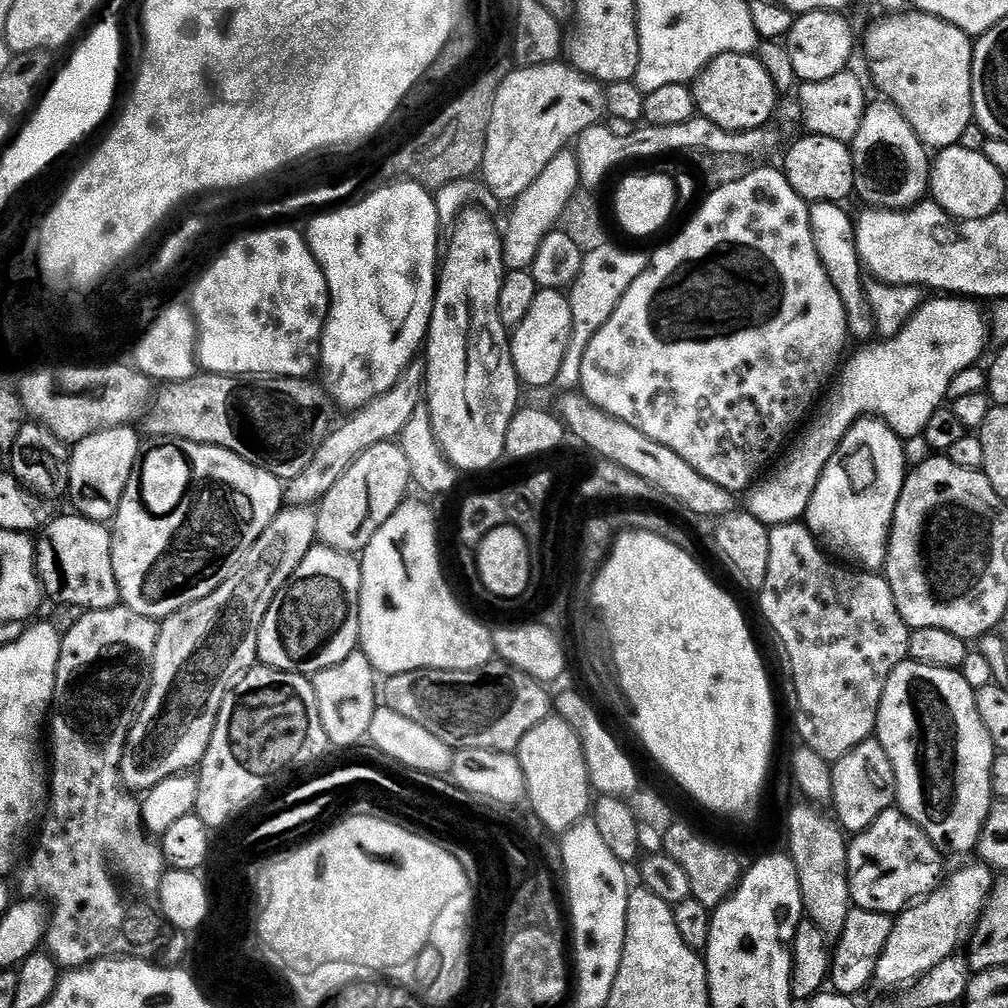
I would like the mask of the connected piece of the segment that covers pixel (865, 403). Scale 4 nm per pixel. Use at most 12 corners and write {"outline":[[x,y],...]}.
{"outline":[[968,298],[921,303],[858,353],[751,489],[769,526],[807,513],[857,420],[919,437],[990,324]]}

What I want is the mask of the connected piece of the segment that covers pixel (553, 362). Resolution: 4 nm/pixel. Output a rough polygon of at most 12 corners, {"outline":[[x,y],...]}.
{"outline":[[541,288],[511,333],[521,385],[552,388],[572,338],[568,296]]}

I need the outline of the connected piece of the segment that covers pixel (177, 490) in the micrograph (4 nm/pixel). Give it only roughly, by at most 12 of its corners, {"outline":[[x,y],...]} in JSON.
{"outline":[[165,439],[111,525],[123,607],[214,594],[282,511],[274,474]]}

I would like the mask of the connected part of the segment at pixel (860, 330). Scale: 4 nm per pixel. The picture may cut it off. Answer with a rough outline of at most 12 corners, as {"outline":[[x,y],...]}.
{"outline":[[812,204],[818,258],[848,331],[873,335],[854,224],[840,204]]}

